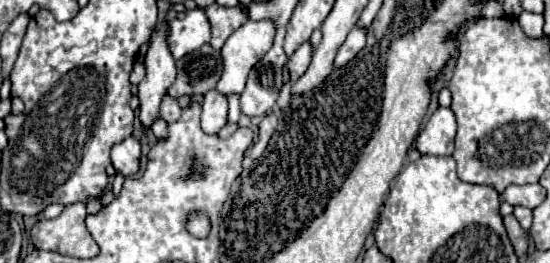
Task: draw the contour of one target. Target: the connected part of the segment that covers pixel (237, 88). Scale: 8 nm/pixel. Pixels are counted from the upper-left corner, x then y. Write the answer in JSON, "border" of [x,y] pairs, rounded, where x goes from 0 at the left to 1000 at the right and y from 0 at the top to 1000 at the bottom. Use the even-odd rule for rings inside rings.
{"border":[[[451,80],[429,110],[404,179],[407,270],[396,308],[396,354],[407,369],[436,361],[444,346],[455,262],[484,209],[498,163],[495,80]]]}

